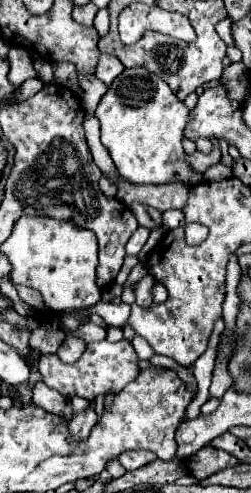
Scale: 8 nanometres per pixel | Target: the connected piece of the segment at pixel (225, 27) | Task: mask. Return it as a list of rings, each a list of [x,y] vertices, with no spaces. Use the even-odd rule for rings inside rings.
[[[226,17],[216,25],[216,31],[220,38],[229,46],[234,46],[233,37],[231,36],[232,21]]]

